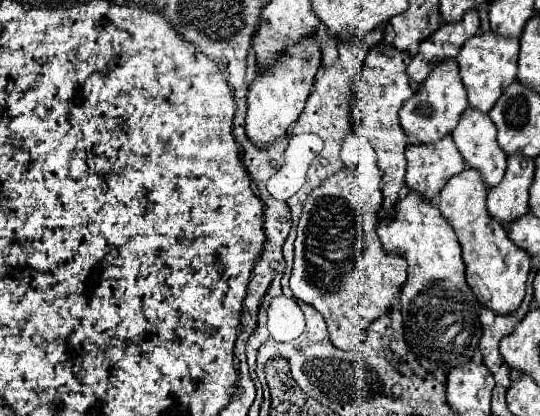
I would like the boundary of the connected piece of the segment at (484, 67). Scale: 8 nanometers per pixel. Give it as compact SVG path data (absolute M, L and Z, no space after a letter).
M494 32L474 36L462 46L456 62L460 66L462 84L464 84L466 92L468 92L470 108L486 112L486 114L494 108L494 104L502 96L504 88L508 88L508 84L512 84L516 80L518 52L520 52L518 40L502 38L502 36L496 36Z

